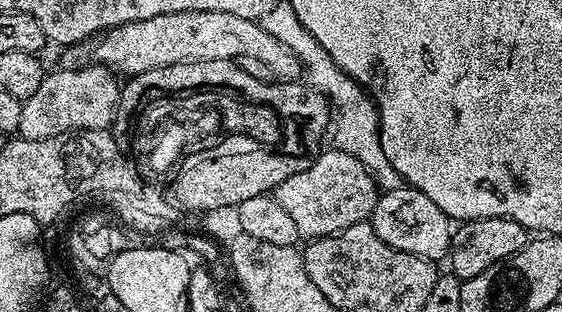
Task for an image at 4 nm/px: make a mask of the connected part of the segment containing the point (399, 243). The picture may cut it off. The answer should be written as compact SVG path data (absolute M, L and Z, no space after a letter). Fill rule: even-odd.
M404 187L386 190L376 201L369 220L375 234L397 251L409 251L409 255L424 257L436 263L442 262L442 257L444 260L450 254L453 222L420 189Z

